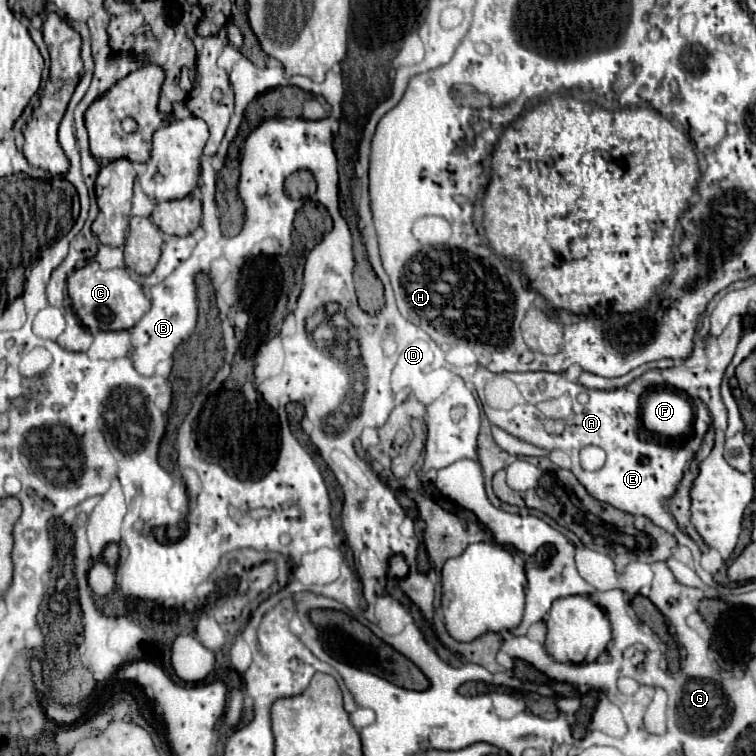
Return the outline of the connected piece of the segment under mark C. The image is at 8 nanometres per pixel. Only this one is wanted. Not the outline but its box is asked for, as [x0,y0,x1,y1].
[68,261,150,333]

